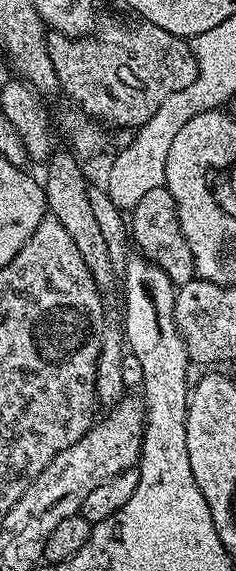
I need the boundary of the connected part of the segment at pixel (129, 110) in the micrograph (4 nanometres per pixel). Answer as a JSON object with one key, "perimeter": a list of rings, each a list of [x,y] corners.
{"perimeter":[[[131,20],[108,21],[105,25],[103,22],[86,37],[67,37],[64,33],[53,32],[50,48],[63,96],[68,96],[84,112],[81,114],[85,118],[104,127],[117,125],[120,129],[135,131],[148,122],[150,115],[154,115],[154,111],[158,111],[158,107],[162,107],[162,103],[166,103],[174,91],[182,91],[182,87],[190,87],[190,83],[194,83],[196,60],[192,46],[185,38],[170,31],[162,31],[162,27],[149,21]]]}

